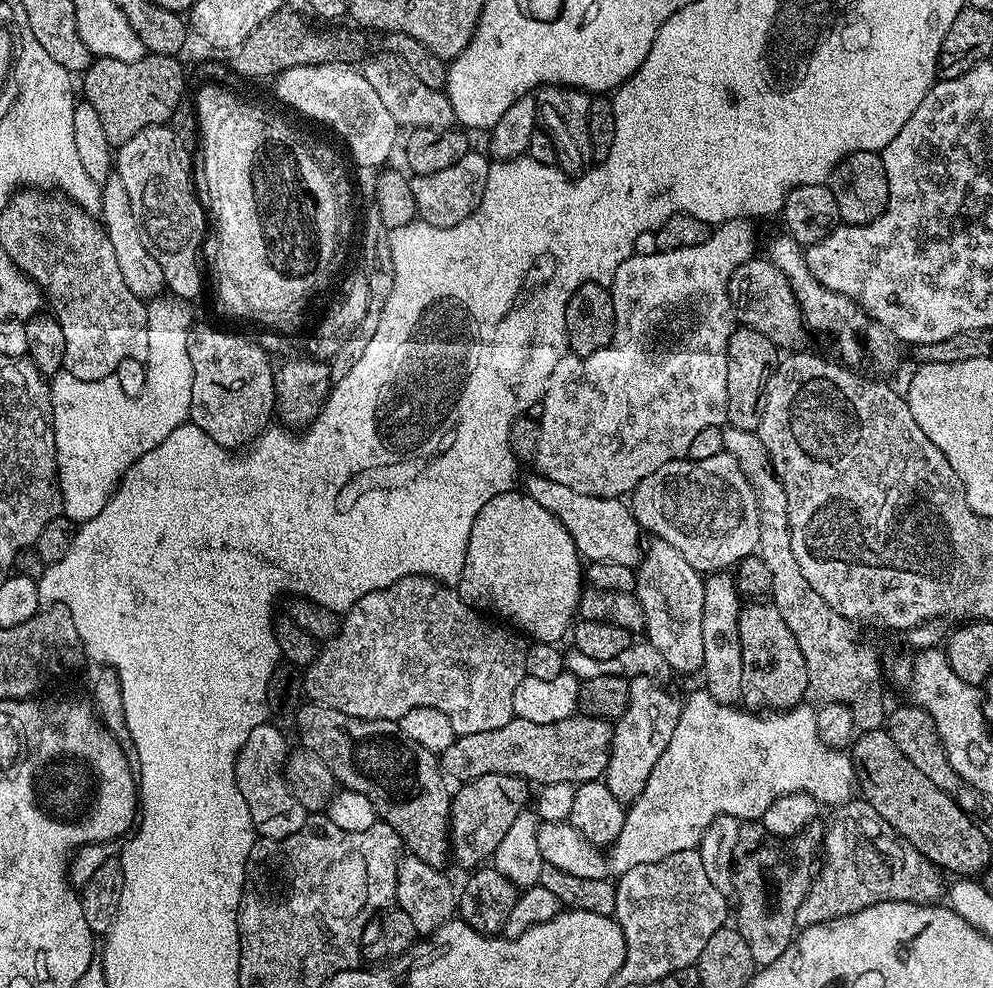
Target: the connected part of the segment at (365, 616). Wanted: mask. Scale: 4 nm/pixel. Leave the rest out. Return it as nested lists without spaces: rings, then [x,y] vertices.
[[[407,576],[390,586],[386,586],[381,592],[371,592],[362,598],[358,598],[356,605],[348,609],[343,617],[339,632],[317,651],[316,661],[303,673],[303,695],[311,703],[320,704],[324,708],[338,710],[342,714],[353,716],[354,718],[362,718],[363,720],[390,720],[398,722],[407,712],[415,708],[437,708],[442,710],[442,714],[446,714],[446,718],[450,718],[450,726],[454,726],[457,736],[482,734],[482,730],[498,730],[502,726],[506,726],[506,722],[514,719],[512,715],[514,690],[518,690],[518,682],[522,682],[525,678],[524,653],[526,644],[515,631],[509,630],[499,623],[496,623],[496,625],[491,624],[491,622],[496,623],[481,615],[471,604],[467,604],[460,597],[460,593],[455,587],[441,584],[439,580],[433,580],[430,576]]]

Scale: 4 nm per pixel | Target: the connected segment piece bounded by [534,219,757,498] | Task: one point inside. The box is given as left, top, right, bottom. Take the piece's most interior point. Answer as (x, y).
(607, 420)

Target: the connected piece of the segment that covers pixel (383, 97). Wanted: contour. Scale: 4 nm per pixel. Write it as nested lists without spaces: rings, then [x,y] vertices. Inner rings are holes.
[[[379,55],[372,61],[369,59],[363,65],[362,71],[366,82],[374,86],[378,98],[386,105],[386,110],[390,110],[390,118],[394,118],[397,126],[404,130],[413,128],[448,130],[456,124],[454,106],[450,106],[447,95],[441,89],[431,88],[425,86],[423,82],[418,82],[418,78],[414,78],[412,71],[405,68],[404,63],[396,59],[395,55]]]

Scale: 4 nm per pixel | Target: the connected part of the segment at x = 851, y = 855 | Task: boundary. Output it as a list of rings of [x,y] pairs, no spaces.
[[[853,798],[835,809],[836,821],[828,828],[824,836],[824,852],[828,857],[824,860],[824,869],[819,869],[818,878],[808,886],[807,894],[802,898],[802,906],[798,906],[796,915],[797,929],[809,928],[834,918],[842,918],[862,910],[866,906],[874,906],[878,902],[914,902],[915,904],[935,904],[941,899],[942,884],[935,864],[931,864],[913,844],[895,832],[863,798]]]

